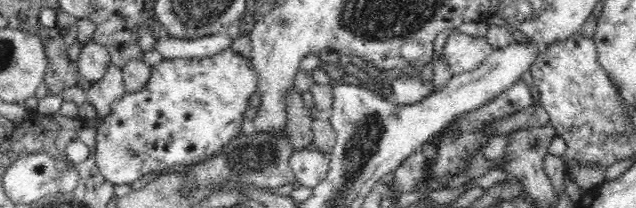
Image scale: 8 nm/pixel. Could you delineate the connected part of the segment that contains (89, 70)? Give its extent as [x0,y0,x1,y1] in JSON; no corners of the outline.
[76,38,112,83]

